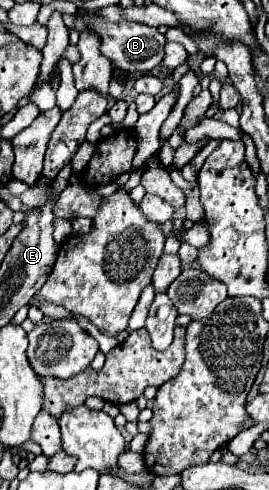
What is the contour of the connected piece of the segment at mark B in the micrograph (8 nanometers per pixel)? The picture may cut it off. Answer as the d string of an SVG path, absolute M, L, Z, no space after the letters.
M96 23L96 33L104 39L102 51L112 61L114 67L124 69L128 73L150 73L156 69L164 59L164 45L166 37L156 29L142 23Z

